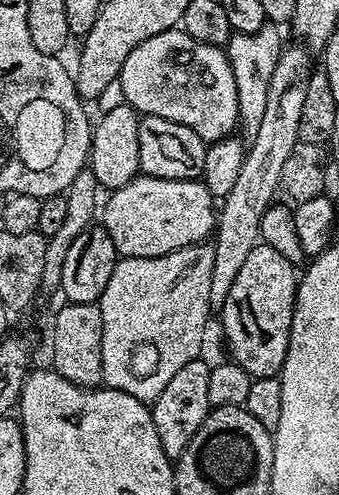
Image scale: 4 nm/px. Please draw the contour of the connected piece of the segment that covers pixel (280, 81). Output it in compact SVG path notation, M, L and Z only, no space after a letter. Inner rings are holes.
M301 44L284 47L279 55L277 67L269 82L268 101L265 102L264 117L257 134L244 153L241 170L229 194L220 205L216 230L213 234L214 250L212 281L209 282L209 304L213 312L222 311L229 289L237 278L238 271L249 258L249 253L259 243L261 217L278 195L281 171L293 148L300 141L302 104L305 102L306 87L313 71L312 53Z

